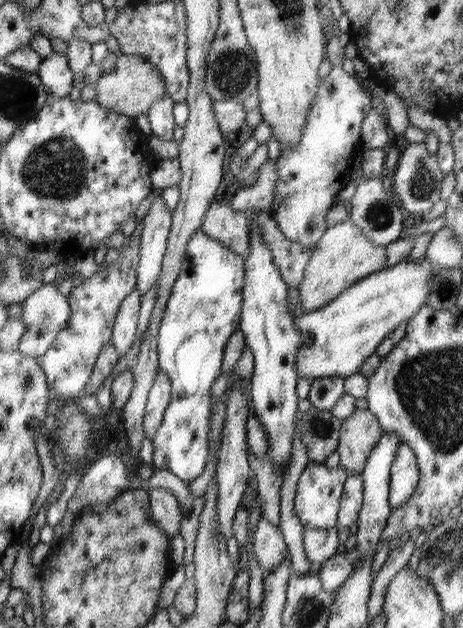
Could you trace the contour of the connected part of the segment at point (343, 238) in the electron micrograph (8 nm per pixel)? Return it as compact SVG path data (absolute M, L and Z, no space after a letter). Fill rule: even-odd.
M351 220L330 226L329 230L325 231L324 237L313 246L302 283L298 286L302 312L323 308L339 297L349 286L355 285L371 273L385 269L387 264L386 246L374 243Z

